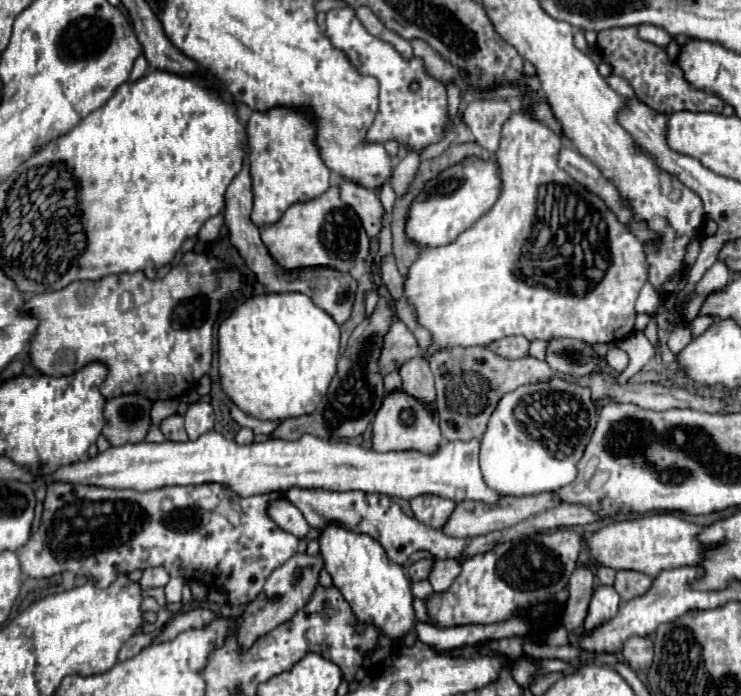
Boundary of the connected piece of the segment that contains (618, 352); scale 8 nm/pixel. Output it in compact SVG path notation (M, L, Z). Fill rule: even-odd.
M614 347L614 349L608 351L606 361L608 361L608 365L610 365L616 373L620 373L620 371L624 371L626 365L628 365L628 355L626 355L626 351L622 351L620 347Z

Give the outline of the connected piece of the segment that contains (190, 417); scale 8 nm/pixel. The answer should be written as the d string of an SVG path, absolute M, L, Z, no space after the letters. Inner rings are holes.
M194 403L188 407L186 433L190 439L196 439L202 433L210 431L212 425L214 425L214 411L212 411L210 403Z

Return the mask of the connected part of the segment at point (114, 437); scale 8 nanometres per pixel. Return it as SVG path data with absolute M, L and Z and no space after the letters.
M122 395L106 401L106 425L102 435L110 441L110 445L144 441L150 427L150 409L152 403L142 395Z

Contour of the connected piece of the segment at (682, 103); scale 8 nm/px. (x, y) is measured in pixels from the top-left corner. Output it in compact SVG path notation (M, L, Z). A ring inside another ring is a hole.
M618 27L618 29L600 31L598 39L596 39L596 47L600 49L602 59L612 67L612 73L626 79L638 99L642 99L648 107L652 107L664 115L684 111L684 109L720 113L724 107L724 101L718 95L694 89L688 81L684 81L682 69L672 67L676 61L670 61L666 51L656 47L654 43L642 41L638 37L636 27Z

